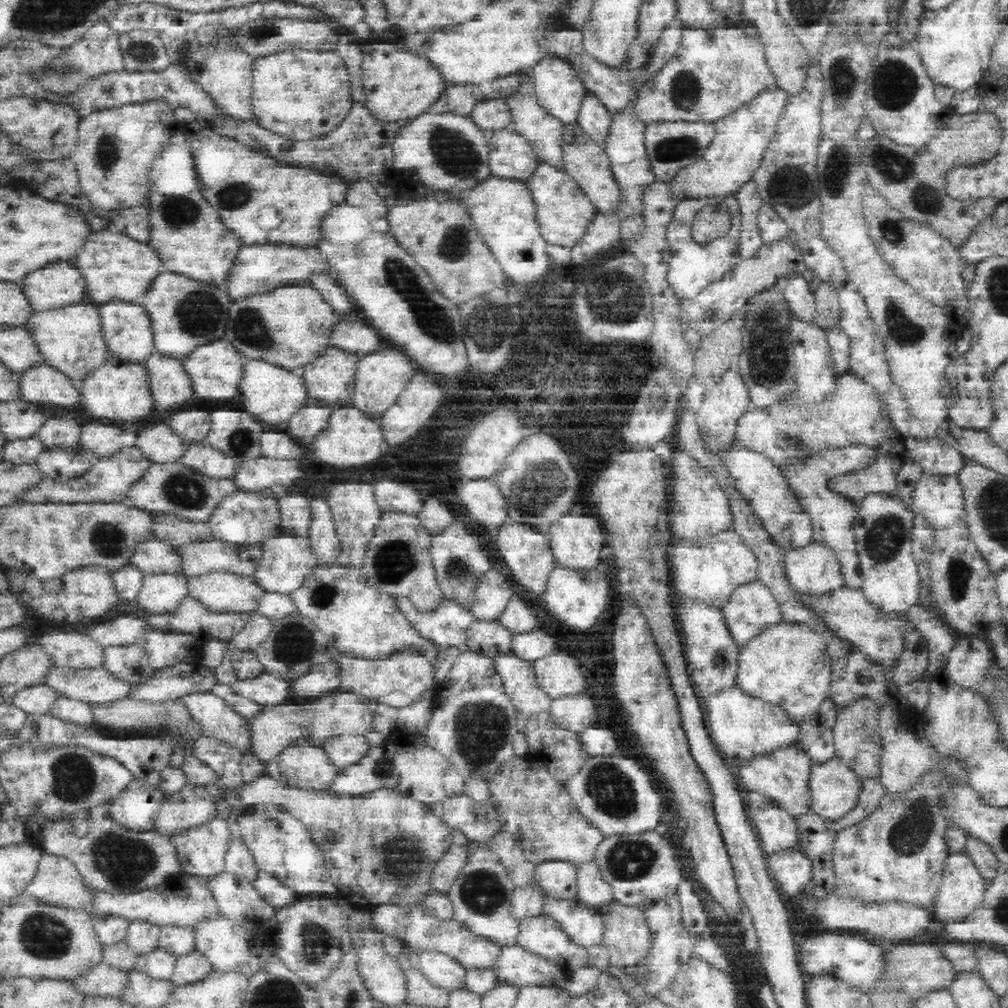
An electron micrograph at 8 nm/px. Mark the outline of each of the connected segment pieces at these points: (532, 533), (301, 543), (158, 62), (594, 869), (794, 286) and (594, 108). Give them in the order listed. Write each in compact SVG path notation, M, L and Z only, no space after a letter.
M509 521L498 526L498 532L494 537L494 544L516 582L524 586L526 590L539 595L545 589L549 570L554 568L553 558L546 542L546 535L536 532L534 528L530 530L529 525L514 522L510 524Z
M282 530L274 536L263 538L260 547L261 556L256 570L251 575L266 593L288 595L304 582L315 567L321 566L318 557L311 551L310 539L307 535L296 535Z
M134 29L118 35L123 70L129 73L149 73L165 69L170 64L161 38L148 29Z
M592 862L576 864L576 900L592 907L612 902L610 885L602 879L598 866Z
M803 276L788 278L786 284L786 300L797 320L813 322L815 318L815 300L812 287L807 284Z
M586 91L581 98L577 112L577 121L584 131L600 144L610 138L610 111L607 106L591 91Z

